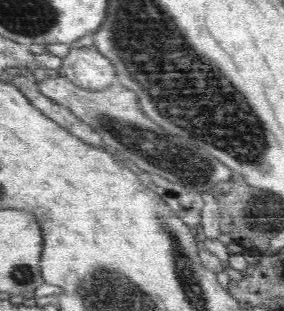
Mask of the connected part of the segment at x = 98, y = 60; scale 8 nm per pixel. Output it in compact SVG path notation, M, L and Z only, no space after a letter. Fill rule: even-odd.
M94 45L70 49L61 61L60 70L71 83L87 91L97 91L116 83L115 66Z

